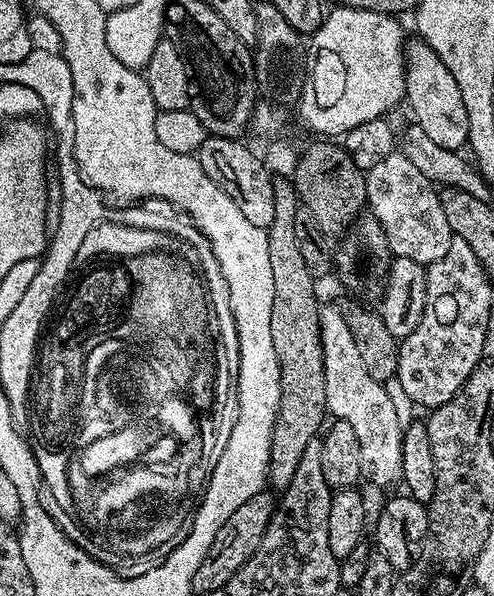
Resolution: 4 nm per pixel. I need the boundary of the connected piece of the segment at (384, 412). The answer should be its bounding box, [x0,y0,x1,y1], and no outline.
[319,306,404,487]

